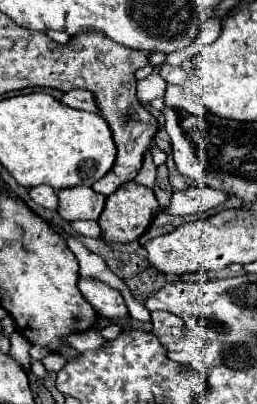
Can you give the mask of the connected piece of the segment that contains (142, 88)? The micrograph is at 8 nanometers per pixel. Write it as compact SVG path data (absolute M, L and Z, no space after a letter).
M161 66L154 67L153 72L148 78L144 78L137 83L137 98L143 106L148 101L162 98L165 93L166 82L160 78L161 76L159 74Z

